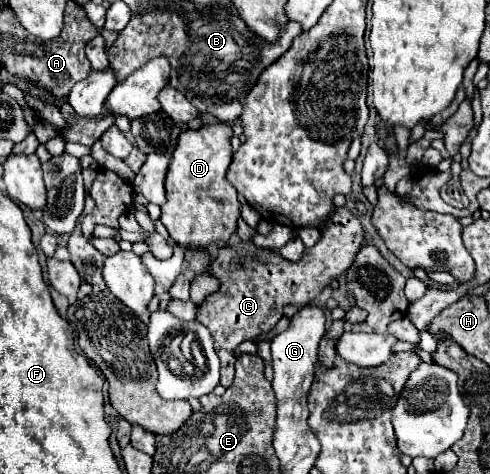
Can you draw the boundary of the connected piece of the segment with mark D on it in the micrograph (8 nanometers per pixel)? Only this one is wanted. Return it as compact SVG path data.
M214 122L204 124L198 130L188 128L176 140L164 178L166 204L162 206L160 222L170 232L170 238L184 248L206 248L216 240L228 242L230 234L236 230L240 202L236 188L226 180L226 170L232 160L230 138L232 126Z

